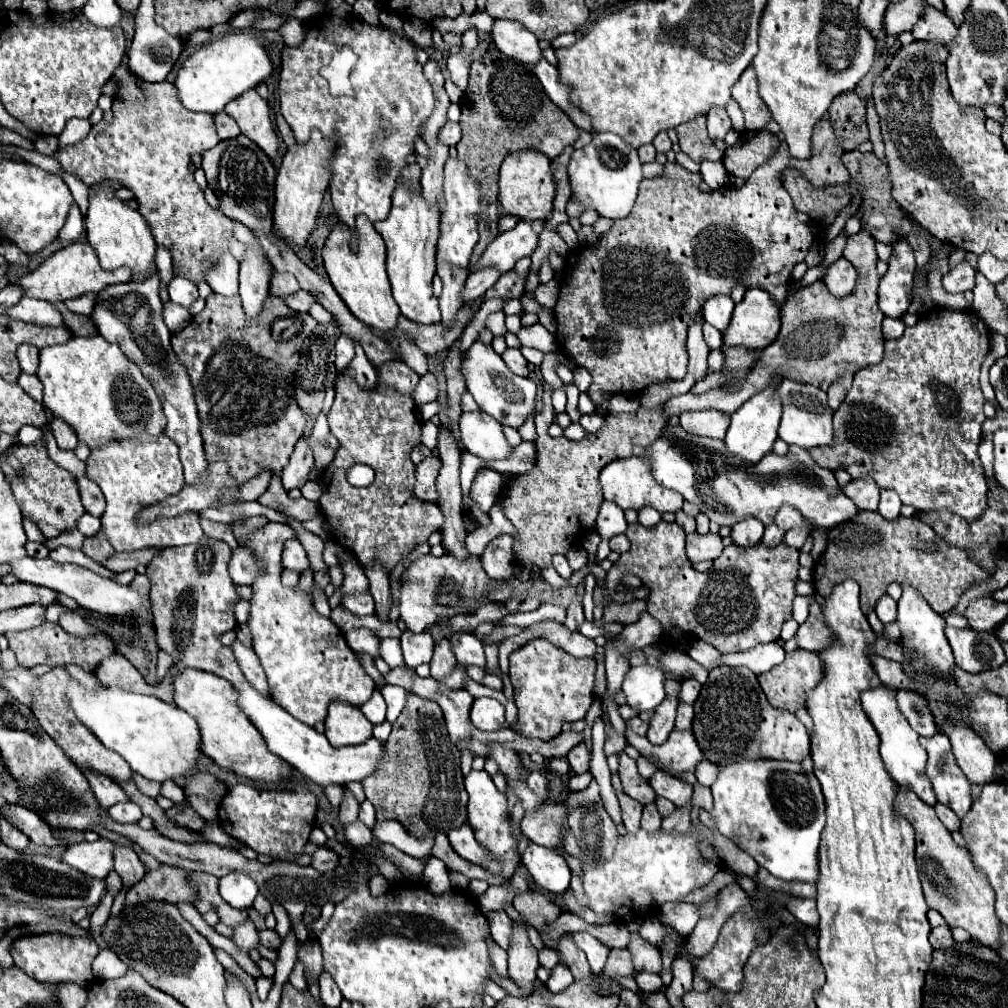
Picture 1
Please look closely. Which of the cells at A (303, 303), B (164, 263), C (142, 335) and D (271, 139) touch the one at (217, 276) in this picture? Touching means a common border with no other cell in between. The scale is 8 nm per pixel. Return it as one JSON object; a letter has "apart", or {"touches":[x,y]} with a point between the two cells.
{"A":"apart","B":"apart","C":"apart","D":"apart"}

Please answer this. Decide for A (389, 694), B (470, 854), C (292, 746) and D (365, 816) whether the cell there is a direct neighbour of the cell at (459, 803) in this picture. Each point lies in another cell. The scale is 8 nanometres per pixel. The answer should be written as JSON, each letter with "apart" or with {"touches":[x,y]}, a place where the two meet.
{"A":{"touches":[402,710]},"B":{"touches":[457,827]},"C":{"touches":[378,763]},"D":{"touches":[374,808]}}

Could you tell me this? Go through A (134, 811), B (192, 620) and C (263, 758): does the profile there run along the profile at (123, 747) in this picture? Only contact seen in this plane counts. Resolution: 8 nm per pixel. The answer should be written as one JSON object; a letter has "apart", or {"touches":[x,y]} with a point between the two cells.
{"A":"apart","B":{"touches":[138,692]},"C":{"touches":[195,722]}}

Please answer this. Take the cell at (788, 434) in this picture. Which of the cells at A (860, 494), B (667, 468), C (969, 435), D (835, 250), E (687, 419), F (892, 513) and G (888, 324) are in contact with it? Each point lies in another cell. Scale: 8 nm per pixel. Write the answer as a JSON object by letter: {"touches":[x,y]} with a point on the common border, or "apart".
{"A":"apart","B":{"touches":[800,446]},"C":{"touches":[832,434]},"D":"apart","E":"apart","F":"apart","G":"apart"}

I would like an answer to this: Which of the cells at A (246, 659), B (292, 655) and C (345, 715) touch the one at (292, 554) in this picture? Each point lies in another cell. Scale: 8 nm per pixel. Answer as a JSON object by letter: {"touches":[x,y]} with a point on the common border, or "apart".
{"A":"apart","B":{"touches":[282,551]},"C":"apart"}

